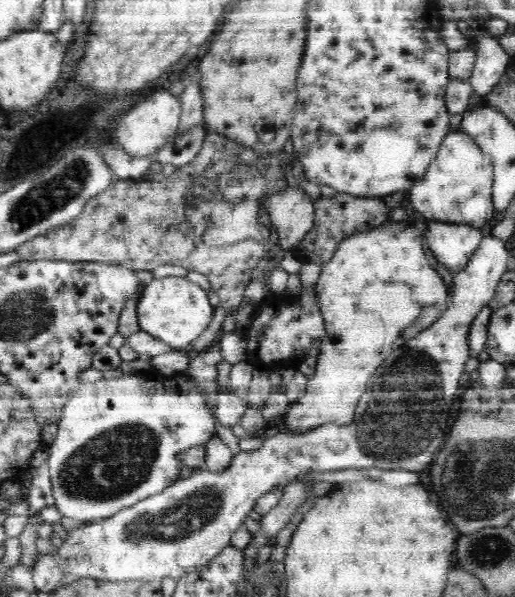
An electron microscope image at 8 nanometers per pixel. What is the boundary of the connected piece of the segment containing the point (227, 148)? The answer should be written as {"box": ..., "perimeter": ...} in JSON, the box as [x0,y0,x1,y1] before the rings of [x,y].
{"box":[17,133,298,314],"perimeter":[[[217,133],[206,135],[203,148],[189,164],[177,167],[171,176],[161,181],[144,179],[117,179],[108,190],[91,198],[83,212],[65,226],[57,226],[41,236],[27,240],[17,248],[22,260],[66,259],[69,262],[97,262],[119,265],[129,271],[153,271],[163,264],[178,265],[207,276],[210,288],[217,292],[220,306],[227,314],[237,312],[245,287],[252,278],[252,269],[263,256],[278,244],[277,229],[267,222],[266,203],[285,193],[289,176],[298,166],[294,152],[267,151],[265,146],[245,146],[239,140],[230,140]]]}

